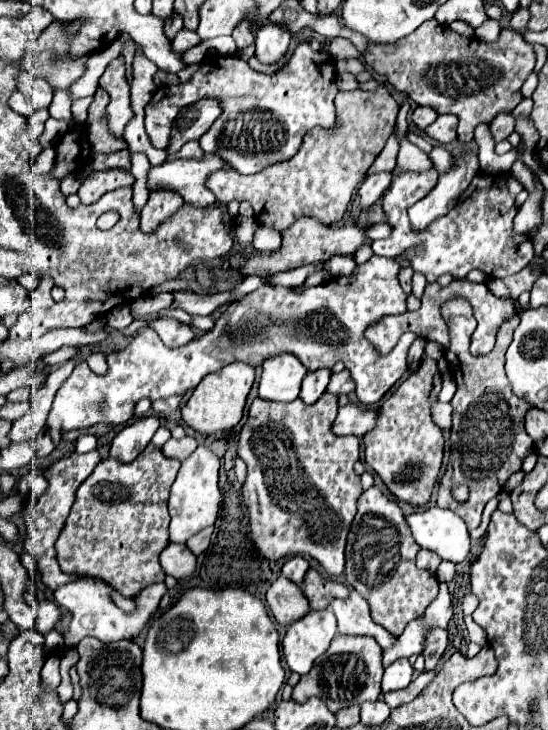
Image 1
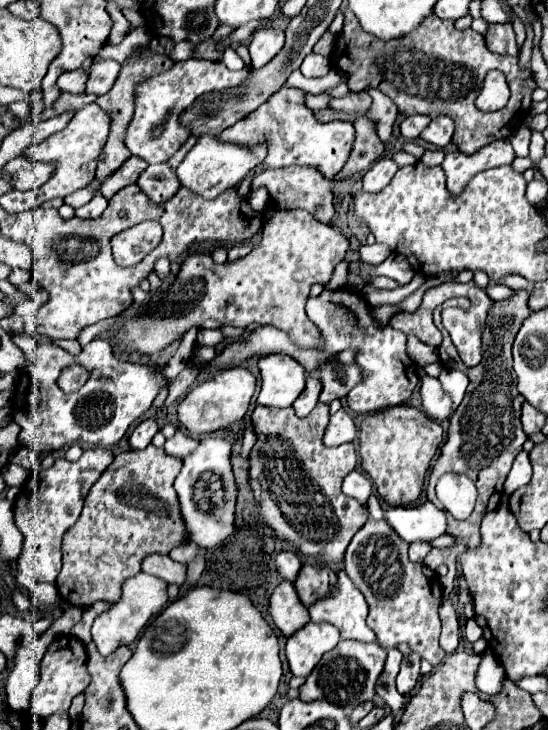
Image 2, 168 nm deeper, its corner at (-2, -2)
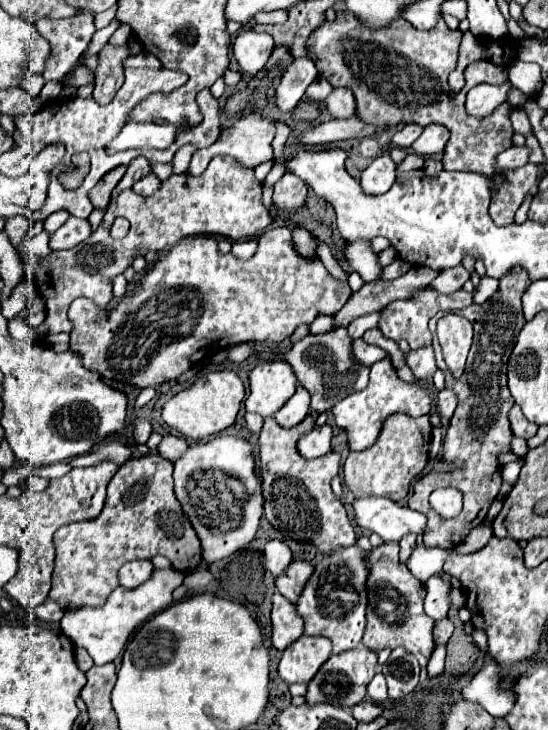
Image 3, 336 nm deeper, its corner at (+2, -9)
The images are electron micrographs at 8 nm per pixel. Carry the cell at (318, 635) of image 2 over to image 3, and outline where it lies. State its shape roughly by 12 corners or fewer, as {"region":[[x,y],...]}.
{"region":[[302,635],[284,649],[278,675],[308,683],[330,655],[330,639]]}

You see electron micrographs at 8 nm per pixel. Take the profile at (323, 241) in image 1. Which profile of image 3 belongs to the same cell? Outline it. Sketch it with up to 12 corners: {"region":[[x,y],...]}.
{"region":[[292,229],[248,261],[188,237],[114,309],[76,299],[70,349],[104,379],[174,381],[280,343],[350,287]]}

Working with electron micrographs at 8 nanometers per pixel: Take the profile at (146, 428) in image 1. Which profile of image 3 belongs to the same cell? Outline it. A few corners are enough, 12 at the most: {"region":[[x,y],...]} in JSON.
{"region":[[138,419],[134,441],[146,443],[152,433],[150,421]]}

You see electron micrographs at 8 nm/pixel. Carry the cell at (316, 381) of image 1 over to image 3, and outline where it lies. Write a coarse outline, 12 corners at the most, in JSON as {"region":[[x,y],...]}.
{"region":[[304,387],[274,415],[282,427],[296,427],[310,413]]}

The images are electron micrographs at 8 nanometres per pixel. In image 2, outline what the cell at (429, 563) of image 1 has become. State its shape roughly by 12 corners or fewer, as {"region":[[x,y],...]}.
{"region":[[424,542],[410,544],[412,562],[422,562],[430,550]]}

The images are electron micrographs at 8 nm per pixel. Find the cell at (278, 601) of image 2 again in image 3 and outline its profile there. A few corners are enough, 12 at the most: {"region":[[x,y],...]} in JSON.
{"region":[[272,595],[272,645],[280,651],[302,637],[296,605]]}

